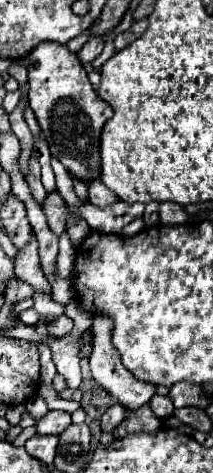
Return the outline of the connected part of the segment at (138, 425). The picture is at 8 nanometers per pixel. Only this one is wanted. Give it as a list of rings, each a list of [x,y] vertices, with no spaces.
[[[140,406],[140,410],[130,410],[124,418],[124,422],[120,422],[120,426],[116,426],[116,430],[112,432],[116,438],[122,438],[126,434],[138,434],[138,432],[156,432],[162,426],[162,422],[152,414],[150,406]]]

